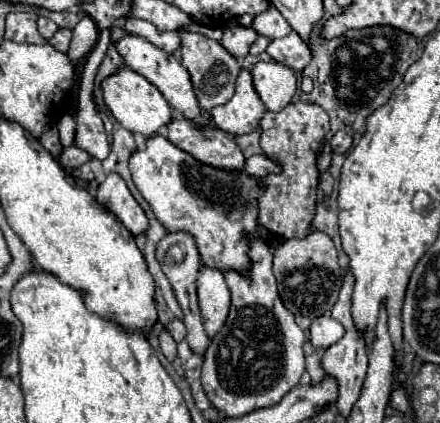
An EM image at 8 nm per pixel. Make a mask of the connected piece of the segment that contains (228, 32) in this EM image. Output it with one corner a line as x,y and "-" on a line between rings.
235,25
235,27
225,29
223,39
221,39
221,45
223,45
235,59
243,59
243,57
249,55
249,47
251,47
251,43
253,43
257,37
259,37
259,35
257,35
251,27

